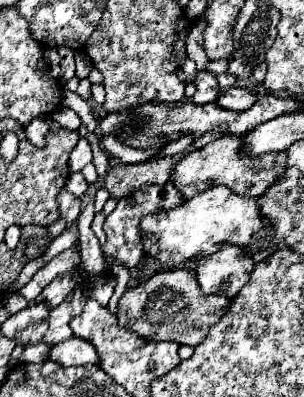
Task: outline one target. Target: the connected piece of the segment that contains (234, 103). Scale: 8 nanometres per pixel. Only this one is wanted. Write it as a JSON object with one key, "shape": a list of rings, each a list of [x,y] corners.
{"shape":[[[232,86],[228,88],[228,92],[222,92],[214,104],[224,110],[246,110],[254,104],[254,100],[256,100],[256,94],[252,94],[250,90]]]}

